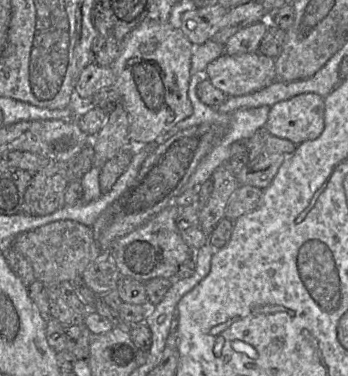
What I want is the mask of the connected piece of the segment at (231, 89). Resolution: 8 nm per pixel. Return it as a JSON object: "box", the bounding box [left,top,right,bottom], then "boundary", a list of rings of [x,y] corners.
{"box":[205,52,276,97],"boundary":[[[259,52],[242,55],[228,55],[224,53],[208,64],[205,70],[205,77],[227,97],[252,94],[276,81],[275,59]]]}

